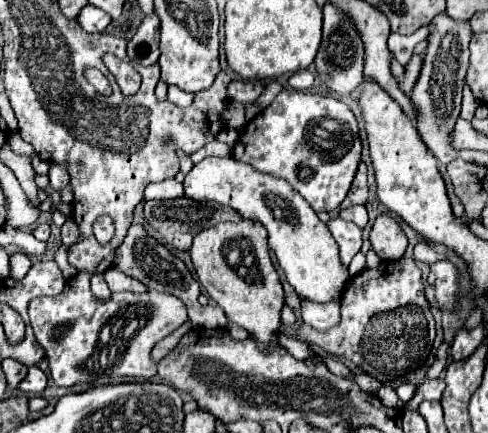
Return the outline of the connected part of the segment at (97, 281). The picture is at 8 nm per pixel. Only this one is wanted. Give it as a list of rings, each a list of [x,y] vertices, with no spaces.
[[[94,274],[92,276],[91,281],[91,291],[100,302],[106,302],[106,298],[110,298],[110,288],[108,288],[108,284],[106,284],[106,280],[104,280],[104,274]]]

